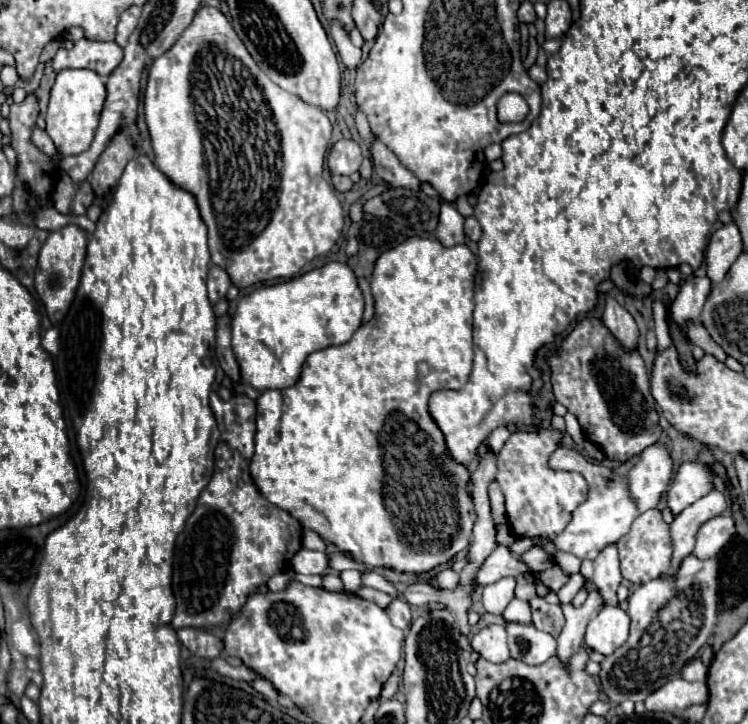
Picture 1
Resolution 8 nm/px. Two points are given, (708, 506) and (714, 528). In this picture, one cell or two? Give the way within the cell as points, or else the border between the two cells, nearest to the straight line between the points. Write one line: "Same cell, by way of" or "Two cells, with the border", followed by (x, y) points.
Two cells, with the border (692, 554), (699, 529), (709, 519), (727, 512)

